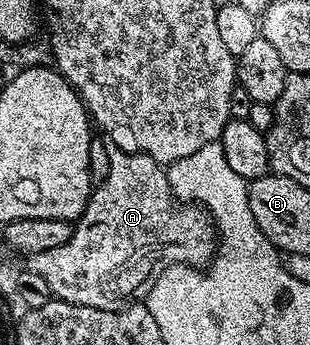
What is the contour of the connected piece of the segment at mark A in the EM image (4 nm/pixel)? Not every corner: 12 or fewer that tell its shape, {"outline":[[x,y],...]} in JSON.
{"outline":[[110,145],[68,241],[29,256],[89,307],[152,271],[166,241],[216,239],[163,164]]}

